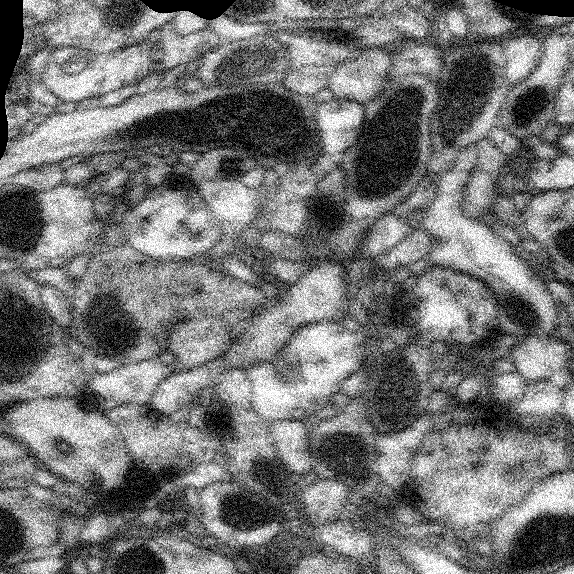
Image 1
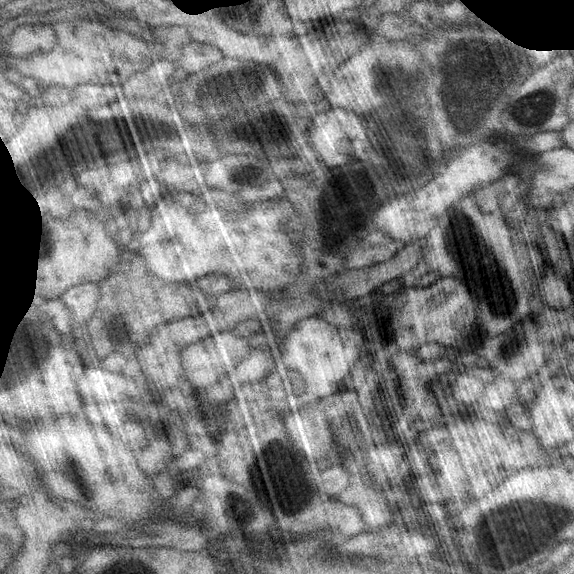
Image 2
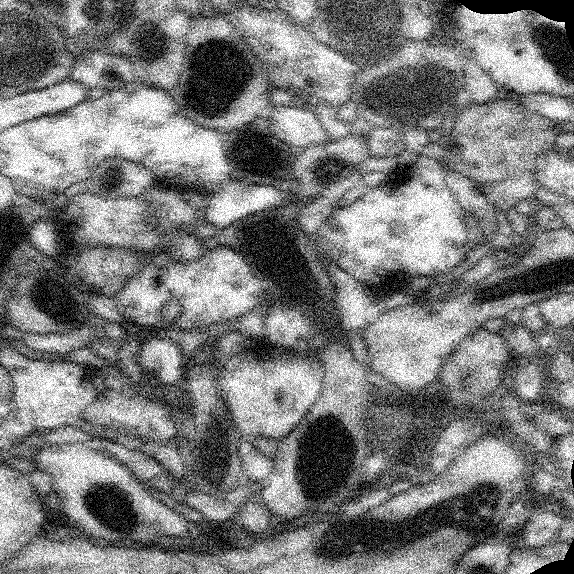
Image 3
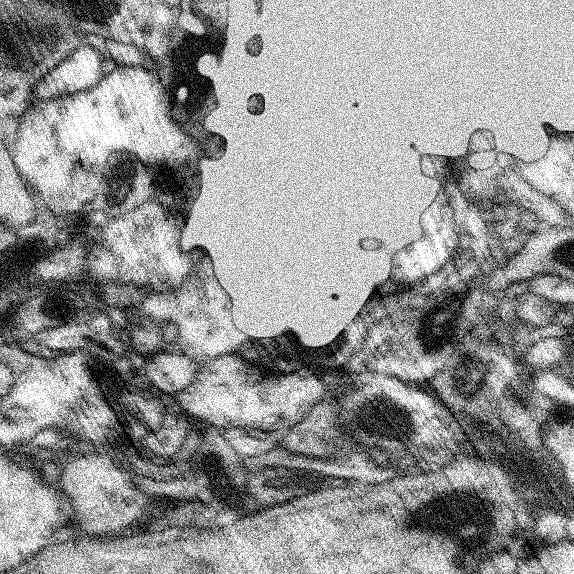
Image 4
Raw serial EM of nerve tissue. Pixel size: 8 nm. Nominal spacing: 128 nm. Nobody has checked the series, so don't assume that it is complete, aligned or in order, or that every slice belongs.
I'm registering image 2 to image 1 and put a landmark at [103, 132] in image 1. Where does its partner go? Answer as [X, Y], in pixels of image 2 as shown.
[96, 131]

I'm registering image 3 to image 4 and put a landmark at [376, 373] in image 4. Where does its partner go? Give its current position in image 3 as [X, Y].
[383, 372]

